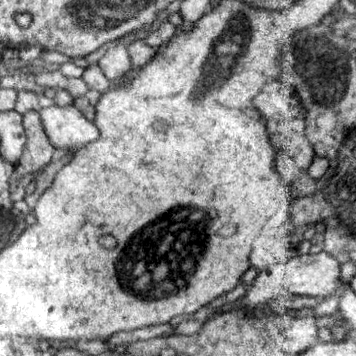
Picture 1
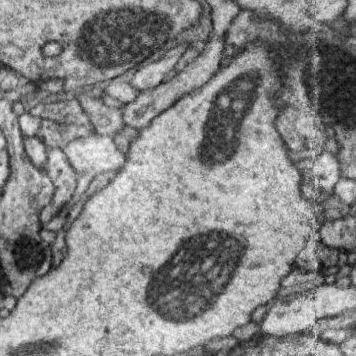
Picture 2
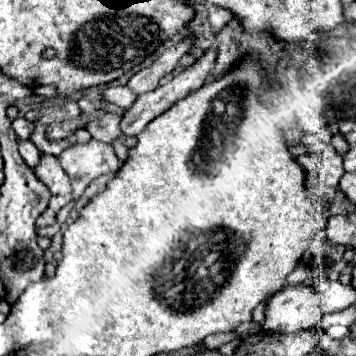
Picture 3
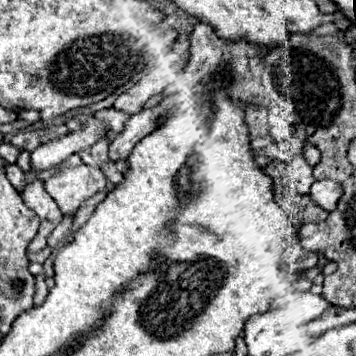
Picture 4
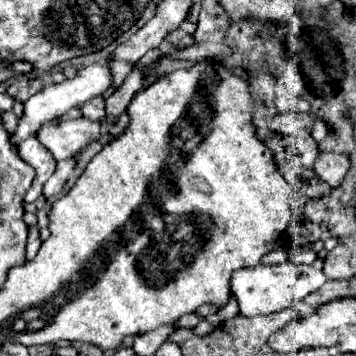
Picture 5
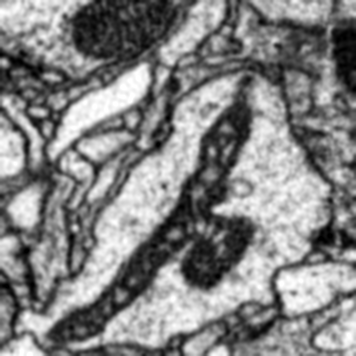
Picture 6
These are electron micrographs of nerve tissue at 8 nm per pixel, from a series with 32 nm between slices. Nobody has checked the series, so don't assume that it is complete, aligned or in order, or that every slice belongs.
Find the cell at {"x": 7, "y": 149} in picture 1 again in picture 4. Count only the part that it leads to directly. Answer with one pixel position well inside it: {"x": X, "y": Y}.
{"x": 15, "y": 174}

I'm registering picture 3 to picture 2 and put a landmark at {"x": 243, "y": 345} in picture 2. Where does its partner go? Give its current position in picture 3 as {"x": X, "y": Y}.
{"x": 248, "y": 340}

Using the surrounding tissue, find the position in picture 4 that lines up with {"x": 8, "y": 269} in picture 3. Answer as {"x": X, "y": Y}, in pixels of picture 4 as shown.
{"x": 0, "y": 294}

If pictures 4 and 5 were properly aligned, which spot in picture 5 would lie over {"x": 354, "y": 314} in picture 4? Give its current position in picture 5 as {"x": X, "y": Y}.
{"x": 355, "y": 288}

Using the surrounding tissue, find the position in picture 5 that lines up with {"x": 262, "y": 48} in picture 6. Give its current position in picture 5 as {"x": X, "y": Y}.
{"x": 226, "y": 47}

